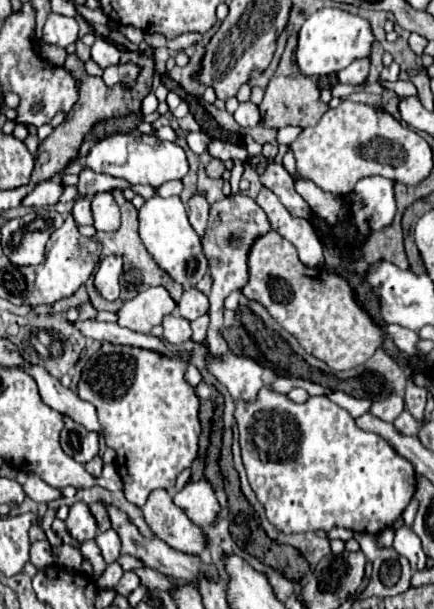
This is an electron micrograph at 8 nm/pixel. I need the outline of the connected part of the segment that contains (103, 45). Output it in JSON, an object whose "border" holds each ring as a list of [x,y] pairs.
{"border":[[[99,39],[99,41],[95,41],[95,45],[91,47],[91,57],[93,57],[93,61],[95,61],[101,69],[105,69],[105,67],[109,67],[109,65],[119,63],[121,51],[119,51],[113,43],[109,43],[109,41],[105,41],[105,39]]]}

